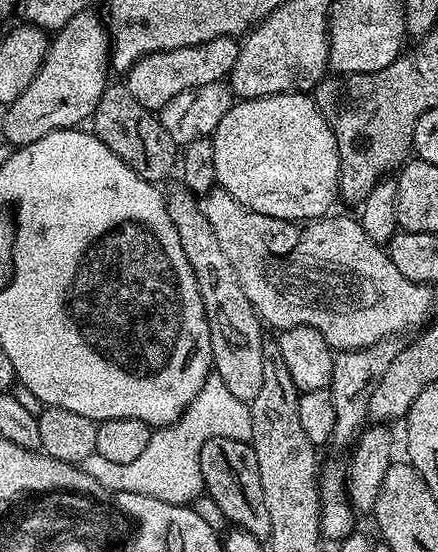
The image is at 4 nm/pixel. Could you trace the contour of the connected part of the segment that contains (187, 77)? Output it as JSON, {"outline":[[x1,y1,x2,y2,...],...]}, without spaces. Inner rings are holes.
{"outline":[[223,35,202,45,143,55,126,73,126,86,138,105,156,113,162,105,166,105,166,101,170,101,170,97,178,97,182,89,219,83,231,76,239,52,240,43,235,38]]}

